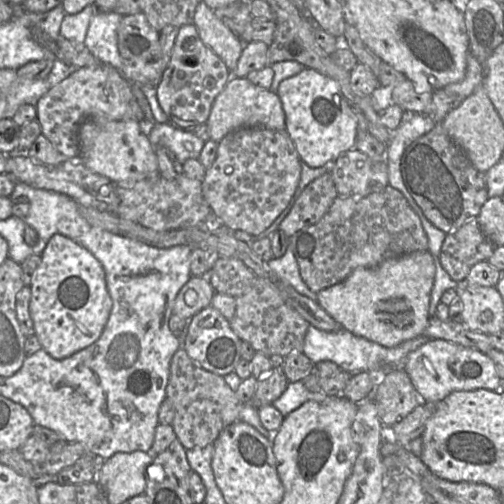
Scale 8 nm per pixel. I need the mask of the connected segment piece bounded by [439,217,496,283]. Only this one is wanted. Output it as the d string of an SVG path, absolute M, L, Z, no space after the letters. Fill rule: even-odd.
M474 217L458 230L446 234L440 262L453 280L465 282L471 268L480 261L488 261L495 247Z

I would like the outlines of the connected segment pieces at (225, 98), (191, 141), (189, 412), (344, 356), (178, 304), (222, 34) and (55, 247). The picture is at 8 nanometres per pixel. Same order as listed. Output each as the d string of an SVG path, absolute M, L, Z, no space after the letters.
M234 75L215 98L206 124L210 139L219 143L224 136L239 128L284 130L285 113L276 93L254 85L246 77L238 78Z
M170 122L149 125L146 136L153 147L167 147L183 164L187 159L198 159L205 142L191 131L176 128Z
M180 347L170 361L166 398L172 403L172 427L184 448L204 448L213 444L220 432L238 420L243 404L220 375L204 370Z
M309 325L305 338L303 353L316 364L321 361L332 361L340 369L357 374L363 371L375 373L378 378L384 376L385 370L390 367L401 366L407 355L429 341L430 338L421 335L404 341L394 347L385 347L366 338L354 335L344 328L337 331L324 331Z
M191 276L179 290L172 310L184 319L193 317L200 310L211 305L214 288L206 276Z
M203 1L197 4L193 21L200 40L225 63L229 71L234 70L244 45L239 37Z
M54 234L41 254L41 262L29 287L29 314L33 321L34 335L52 358L60 360L69 357L100 337L111 312L112 299L107 291L103 266L85 247L62 234Z

